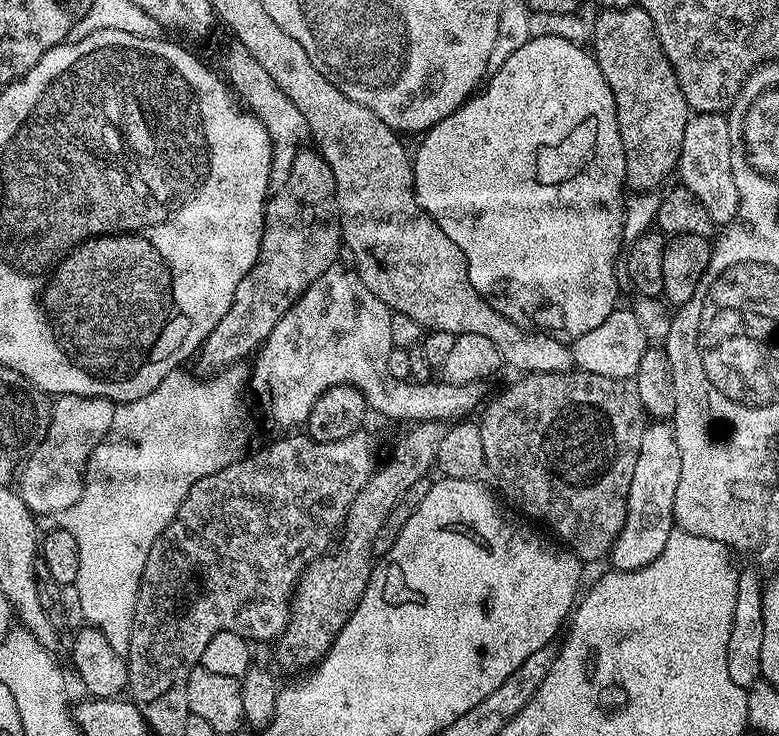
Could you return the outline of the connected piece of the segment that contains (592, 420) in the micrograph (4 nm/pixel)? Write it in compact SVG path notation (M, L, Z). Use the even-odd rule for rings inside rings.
M573 370L558 374L534 374L533 372L521 375L501 394L492 401L484 412L484 417L478 420L484 447L484 463L487 471L493 472L500 479L504 492L525 512L533 521L541 520L548 528L553 528L559 539L571 551L580 557L581 561L600 560L612 551L612 543L624 528L626 510L628 509L628 495L630 494L630 478L634 478L634 466L638 462L638 454L642 446L642 434L646 427L646 413L642 406L642 398L638 398L638 390L632 380L618 378L602 378L602 374L590 374Z

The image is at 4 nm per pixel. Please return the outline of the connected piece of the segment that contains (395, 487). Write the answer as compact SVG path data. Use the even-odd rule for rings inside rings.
M421 420L396 444L388 464L381 463L372 473L371 479L354 498L342 529L342 539L333 554L325 555L311 564L296 586L292 602L292 619L284 631L282 643L300 660L319 662L330 650L336 635L346 626L350 614L358 606L370 574L374 567L374 538L382 530L382 522L390 518L390 510L418 482L418 478L429 475L436 468L438 446L442 446L445 425L439 420Z

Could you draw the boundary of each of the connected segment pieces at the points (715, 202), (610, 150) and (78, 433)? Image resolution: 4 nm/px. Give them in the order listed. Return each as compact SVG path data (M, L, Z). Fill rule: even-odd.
M719 112L689 115L680 151L679 183L706 206L706 214L710 214L716 226L735 221L740 215L740 195L738 186L734 186L734 170L730 166L731 149L727 115Z
M534 37L526 42L526 46L522 46L518 50L514 50L514 54L510 54L510 58L506 58L506 62L502 62L502 66L497 72L491 73L487 77L486 83L475 94L468 97L466 103L461 108L454 110L454 114L450 114L446 118L442 118L442 122L438 122L427 132L423 133L420 145L417 146L416 152L412 156L412 173L414 174L414 186L416 187L416 201L426 210L426 214L430 214L430 218L434 218L434 222L438 222L438 226L442 230L442 234L446 234L446 238L450 238L450 242L454 242L454 246L458 246L458 250L462 250L462 254L468 260L468 273L470 274L470 282L474 282L474 290L478 290L478 294L482 294L490 302L490 306L494 306L494 310L501 312L506 318L510 318L515 324L521 324L529 330L539 330L561 338L575 338L582 334L587 334L589 330L594 330L594 326L599 326L601 322L606 322L606 318L610 318L610 314L615 312L618 307L616 295L619 294L620 288L616 285L616 259L621 259L622 246L625 243L623 236L623 220L626 199L626 154L622 150L622 138L618 130L618 118L616 117L616 103L614 102L614 94L610 90L610 86L606 82L606 78L602 74L602 70L598 66L595 56L587 47L567 41L565 38L558 37Z
M66 394L52 400L52 417L46 438L24 459L14 480L15 491L37 517L65 512L82 498L88 459L94 446L98 446L110 430L116 407L113 401L101 396Z

